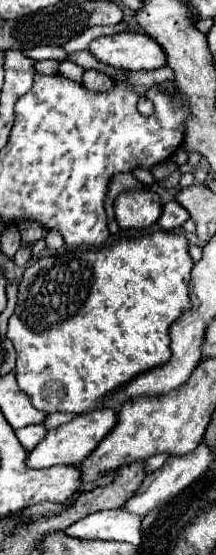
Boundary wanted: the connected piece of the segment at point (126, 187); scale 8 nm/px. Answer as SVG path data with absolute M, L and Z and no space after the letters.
M117 174L111 184L109 184L109 192L107 192L107 198L105 198L105 211L108 220L115 219L114 204L119 194L123 192L129 192L129 190L143 190L145 186L133 176L133 174Z

